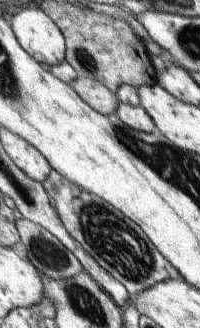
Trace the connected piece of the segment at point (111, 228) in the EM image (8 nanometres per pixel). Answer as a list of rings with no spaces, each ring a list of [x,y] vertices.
[[[52,170],[42,185],[53,200],[53,206],[67,232],[131,295],[142,293],[154,284],[169,279],[183,279],[179,271],[153,246],[141,227],[112,204],[73,184],[56,170]]]

